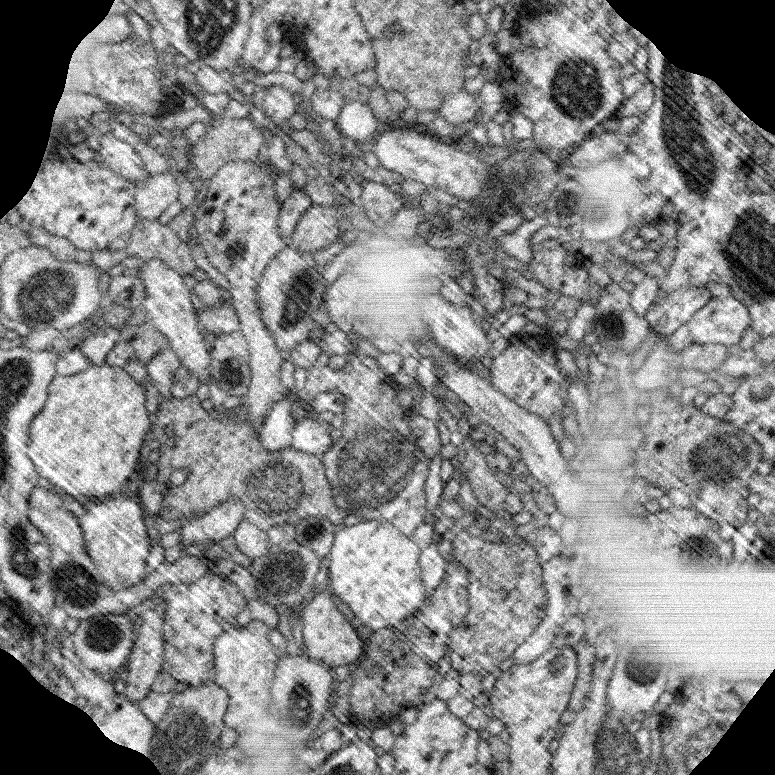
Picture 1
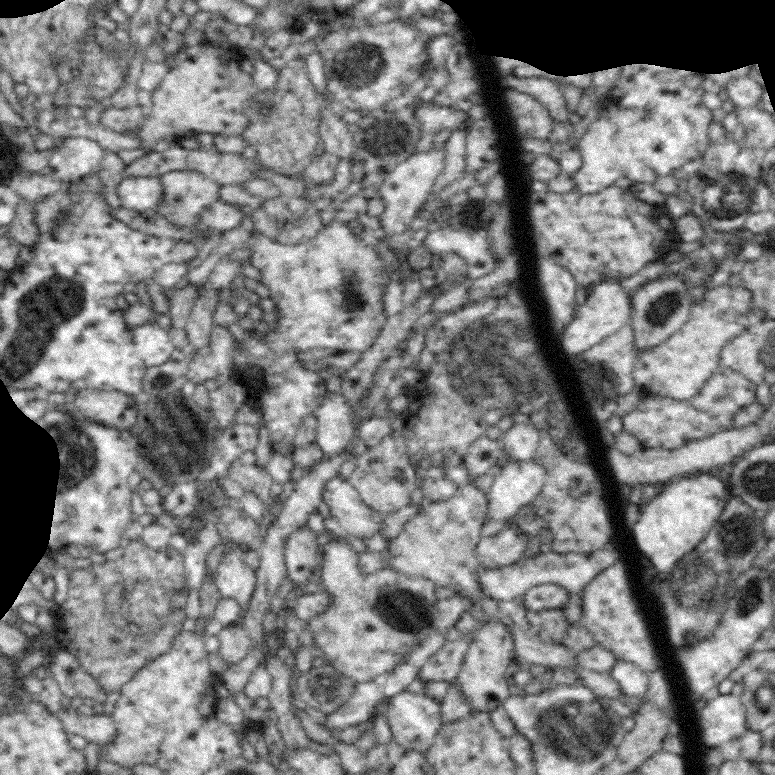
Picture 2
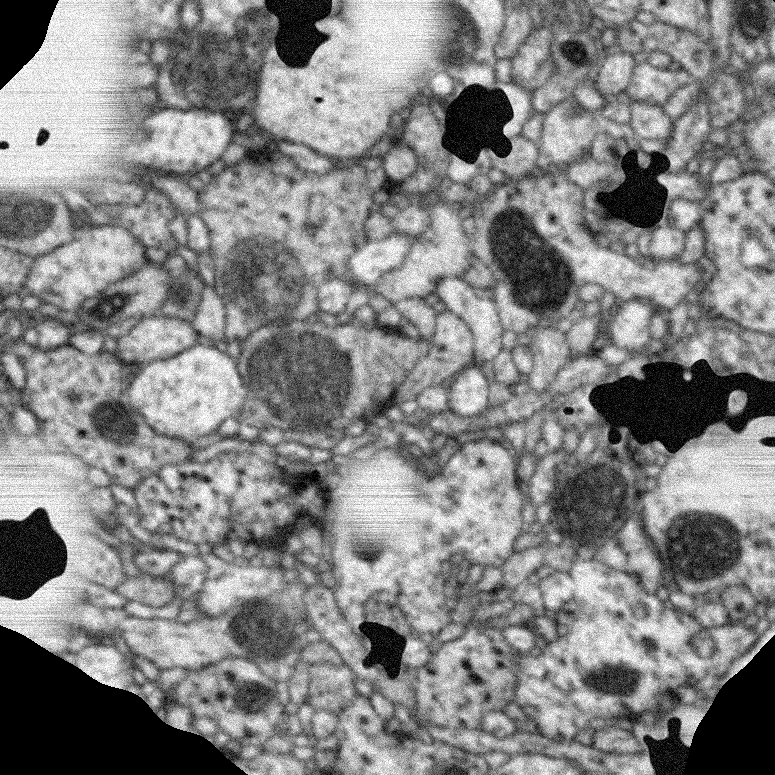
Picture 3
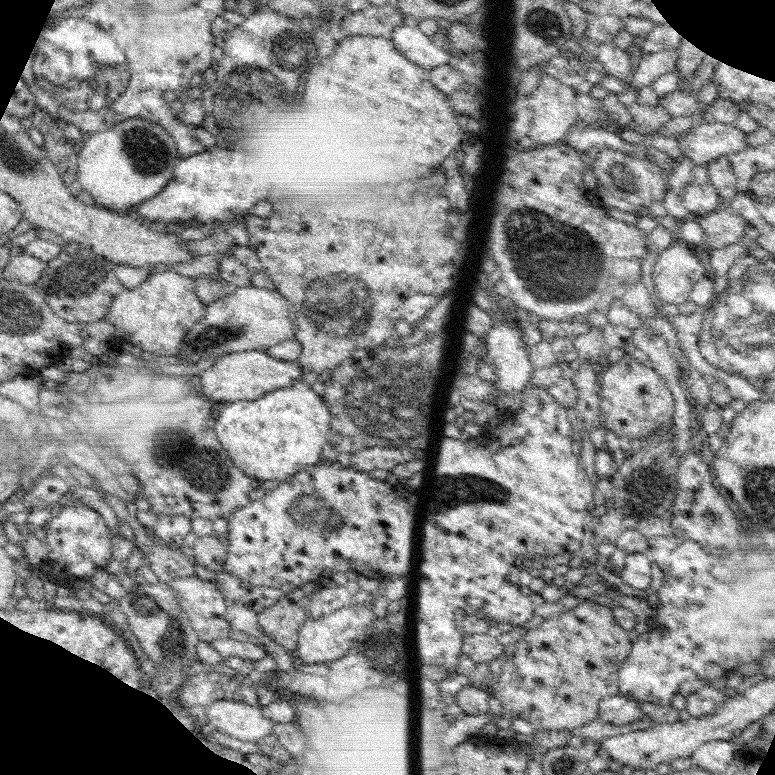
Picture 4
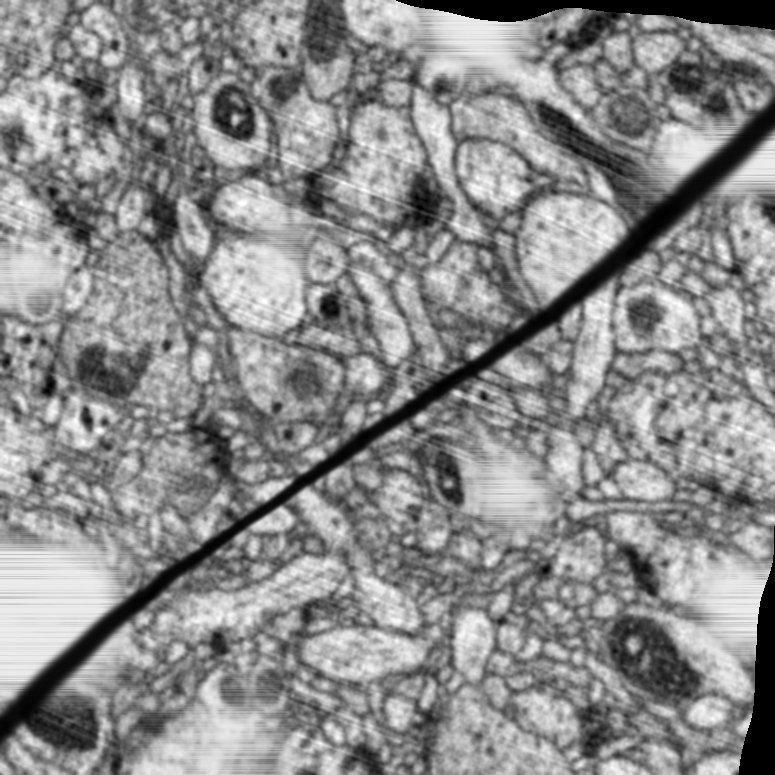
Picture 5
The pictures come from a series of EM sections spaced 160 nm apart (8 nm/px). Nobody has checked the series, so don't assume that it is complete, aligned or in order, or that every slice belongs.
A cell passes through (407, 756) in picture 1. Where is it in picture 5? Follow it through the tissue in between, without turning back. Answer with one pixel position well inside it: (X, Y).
(44, 119)

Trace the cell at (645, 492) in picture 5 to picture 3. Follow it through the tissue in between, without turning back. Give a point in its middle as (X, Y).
(614, 76)

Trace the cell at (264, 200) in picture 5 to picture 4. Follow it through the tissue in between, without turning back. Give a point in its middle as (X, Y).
(243, 375)

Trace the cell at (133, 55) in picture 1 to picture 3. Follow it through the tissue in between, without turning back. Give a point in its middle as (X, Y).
(649, 84)

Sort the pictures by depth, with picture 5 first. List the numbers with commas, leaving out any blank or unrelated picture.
5, 1, 2, 3, 4

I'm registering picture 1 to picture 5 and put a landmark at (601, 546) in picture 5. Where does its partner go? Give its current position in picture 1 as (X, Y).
(201, 143)

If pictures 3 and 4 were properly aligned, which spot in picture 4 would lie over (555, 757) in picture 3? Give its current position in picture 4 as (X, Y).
(662, 727)

